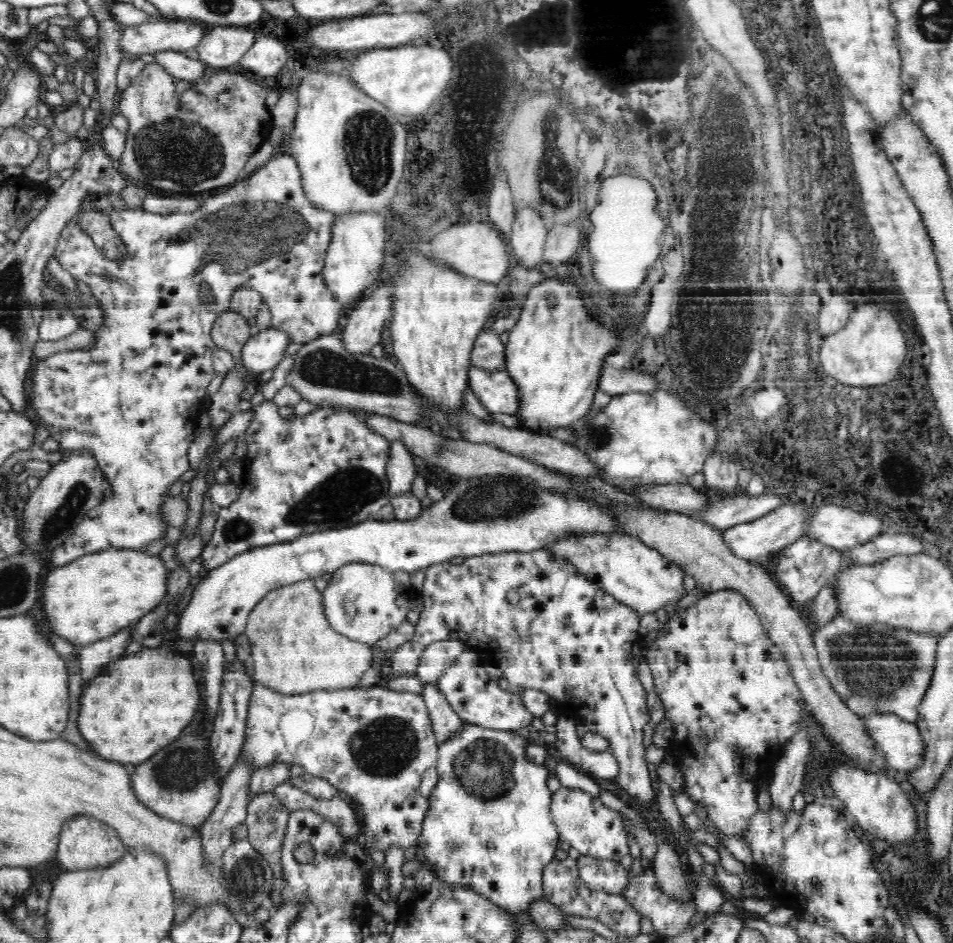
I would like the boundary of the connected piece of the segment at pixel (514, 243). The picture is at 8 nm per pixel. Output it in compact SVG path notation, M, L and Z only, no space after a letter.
M526 208L520 214L515 211L511 233L505 238L513 262L531 269L536 267L543 260L547 231L534 210Z

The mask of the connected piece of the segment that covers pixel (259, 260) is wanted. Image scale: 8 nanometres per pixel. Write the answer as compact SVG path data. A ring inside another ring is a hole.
M278 151L275 153L267 164L256 169L251 174L248 174L241 181L231 185L226 190L216 191L205 200L200 201L200 208L194 212L174 212L172 214L158 214L148 212L144 209L123 209L116 211L112 208L88 208L87 212L101 216L110 223L111 230L122 239L127 250L127 256L120 261L112 262L104 259L100 254L98 247L92 242L88 229L82 227L80 216L86 212L86 208L81 206L74 216L70 217L64 226L62 232L58 236L58 244L55 245L55 250L52 256L62 265L63 268L68 270L70 274L82 282L85 282L91 289L94 299L98 301L98 305L104 309L104 324L100 326L100 330L94 331L93 345L87 348L80 348L78 350L68 350L66 352L57 352L40 359L36 365L36 374L34 374L34 394L32 394L32 402L30 408L34 408L34 418L40 420L44 426L50 426L52 436L58 438L60 442L60 452L75 452L75 453L92 453L99 465L100 471L106 483L112 487L112 494L104 498L104 502L98 505L94 510L88 512L86 518L78 524L77 530L72 536L64 540L61 546L58 546L53 552L53 558L50 559L50 564L55 567L72 563L73 560L81 558L84 555L92 555L100 551L108 550L121 550L130 549L134 551L144 550L148 544L154 544L158 540L162 540L166 536L168 529L168 522L163 519L163 513L160 506L168 497L168 488L174 482L180 480L181 476L189 468L189 453L190 444L194 442L195 438L190 438L198 424L200 416L205 411L202 398L206 396L206 388L212 380L216 370L212 365L212 351L216 347L212 337L212 328L216 324L216 320L229 310L232 296L238 290L252 290L258 291L262 296L262 300L268 307L270 307L271 326L282 331L286 335L287 342L314 342L322 335L336 334L336 326L338 326L338 318L340 318L340 310L336 310L335 296L326 287L325 280L322 276L322 271L325 268L325 256L328 254L329 244L332 243L334 232L332 226L335 222L335 216L329 214L324 210L315 210L310 202L307 202L306 195L302 192L302 175L294 158L288 151ZM207 282L210 286L211 294L213 294L213 303L205 306L200 303L200 283Z

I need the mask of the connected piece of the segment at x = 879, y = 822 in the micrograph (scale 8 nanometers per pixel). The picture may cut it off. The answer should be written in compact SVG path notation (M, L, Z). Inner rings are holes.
M838 764L834 766L834 772L828 782L832 792L844 802L846 810L864 831L892 846L914 840L915 832L918 832L915 804L909 793L902 791L894 778L882 772L870 774L870 771L860 770L860 767L852 768L848 764Z

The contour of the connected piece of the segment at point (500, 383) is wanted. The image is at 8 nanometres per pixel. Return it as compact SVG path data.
M473 365L468 372L468 380L470 390L474 391L478 400L491 414L517 413L518 390L508 371L488 371Z

